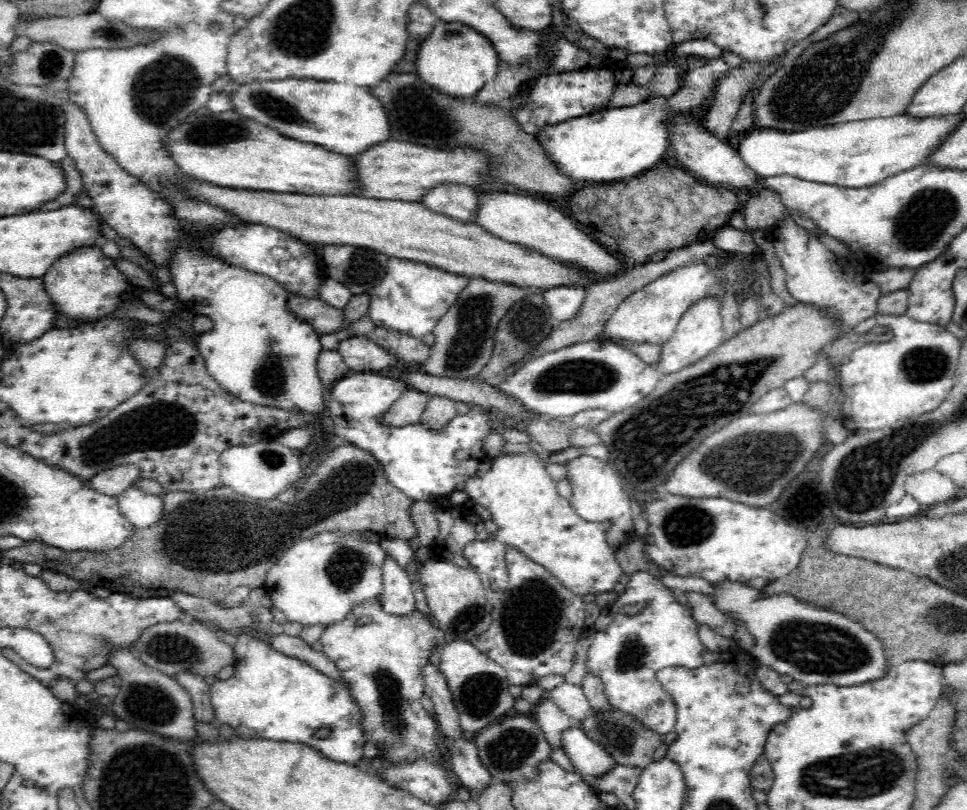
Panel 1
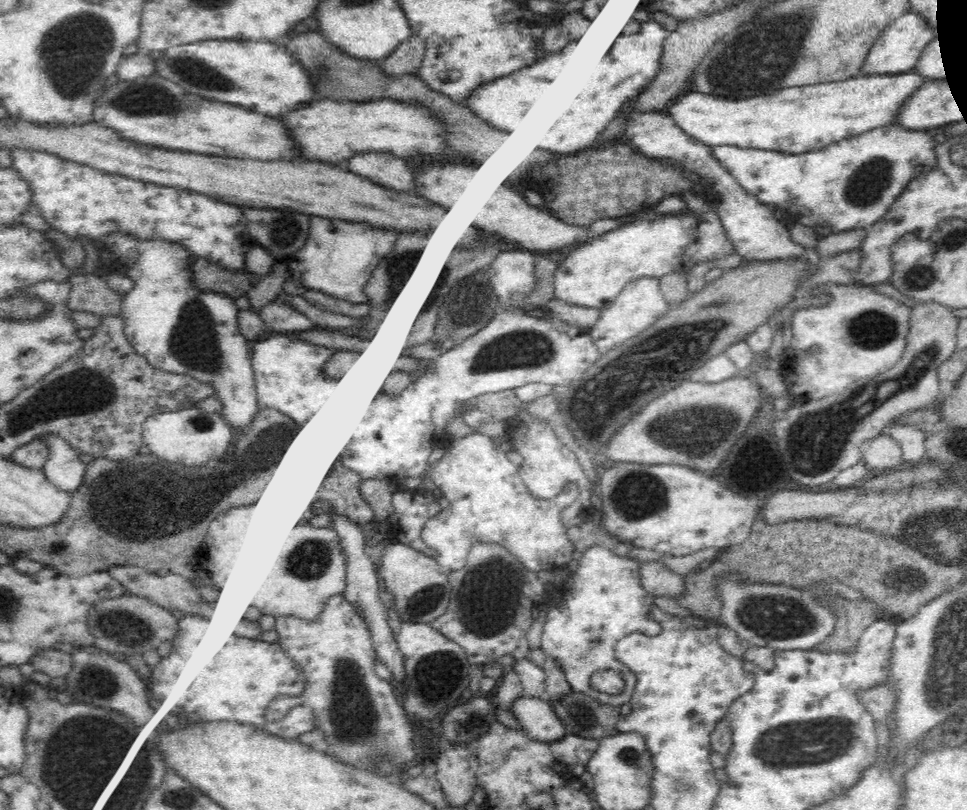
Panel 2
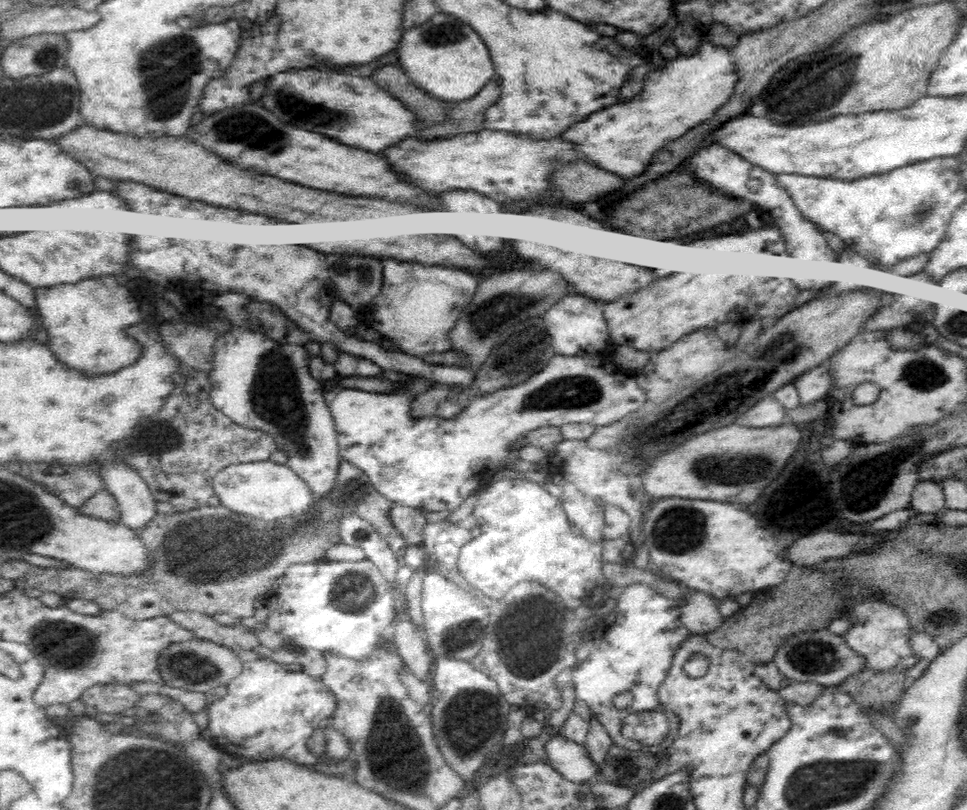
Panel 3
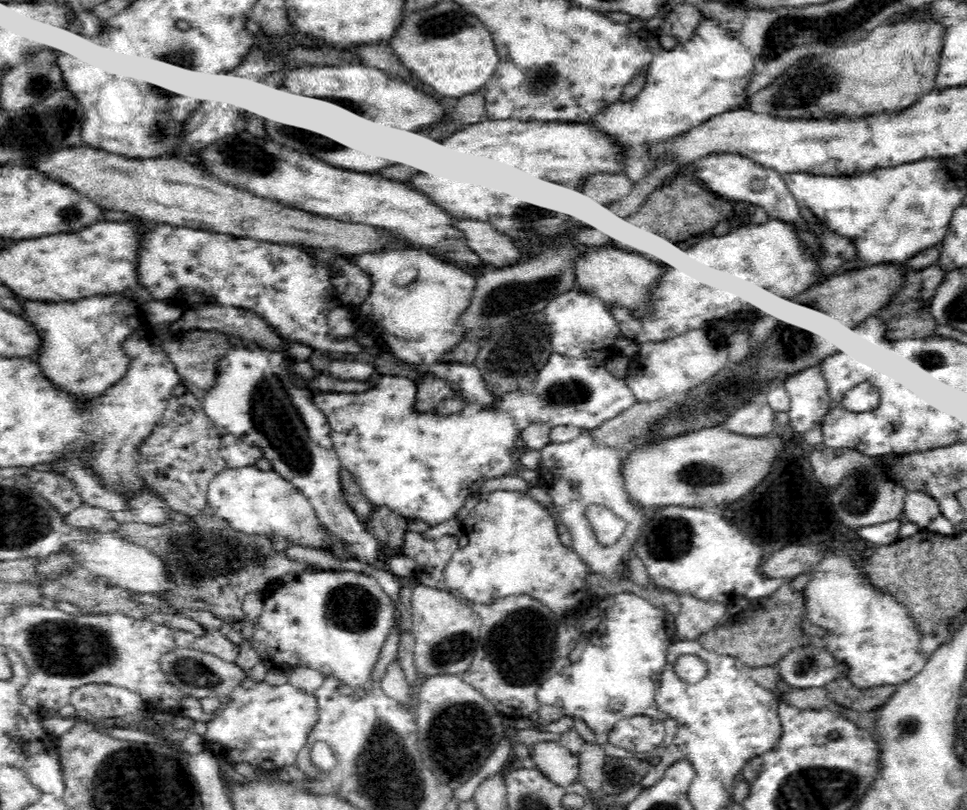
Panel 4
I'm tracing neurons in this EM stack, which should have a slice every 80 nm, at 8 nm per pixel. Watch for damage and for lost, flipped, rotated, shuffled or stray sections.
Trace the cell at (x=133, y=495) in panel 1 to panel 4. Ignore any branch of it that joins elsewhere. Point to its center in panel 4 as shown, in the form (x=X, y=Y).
(x=30, y=422)

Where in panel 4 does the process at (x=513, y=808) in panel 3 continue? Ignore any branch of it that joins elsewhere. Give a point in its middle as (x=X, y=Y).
(x=490, y=797)

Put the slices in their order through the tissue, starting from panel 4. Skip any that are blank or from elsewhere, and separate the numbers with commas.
4, 3, 2, 1

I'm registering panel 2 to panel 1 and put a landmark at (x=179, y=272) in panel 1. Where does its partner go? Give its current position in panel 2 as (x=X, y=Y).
(x=95, y=236)

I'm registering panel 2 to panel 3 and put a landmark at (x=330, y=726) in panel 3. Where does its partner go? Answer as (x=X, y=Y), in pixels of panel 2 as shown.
(x=287, y=696)

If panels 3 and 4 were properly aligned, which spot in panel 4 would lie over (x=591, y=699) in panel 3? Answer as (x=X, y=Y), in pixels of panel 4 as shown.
(x=584, y=705)

